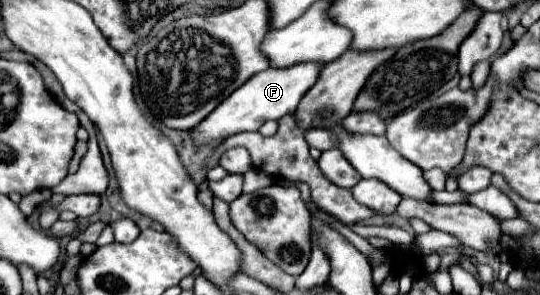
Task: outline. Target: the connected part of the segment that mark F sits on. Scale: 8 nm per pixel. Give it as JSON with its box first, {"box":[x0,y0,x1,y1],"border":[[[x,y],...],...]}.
{"box":[192,61,324,145],"border":[[[308,61],[308,63],[296,63],[286,69],[270,67],[262,73],[256,73],[250,81],[246,81],[246,85],[242,85],[226,101],[222,101],[222,105],[218,109],[214,109],[214,113],[210,117],[206,117],[206,121],[202,125],[196,125],[192,129],[194,141],[202,145],[212,139],[230,137],[230,135],[236,135],[242,131],[258,131],[262,127],[262,123],[266,123],[268,119],[280,119],[284,115],[294,113],[300,99],[316,83],[322,69],[324,69],[324,63]]]}

